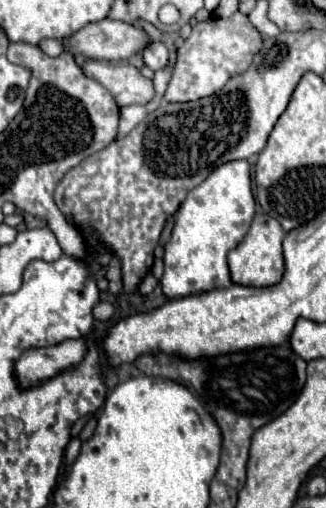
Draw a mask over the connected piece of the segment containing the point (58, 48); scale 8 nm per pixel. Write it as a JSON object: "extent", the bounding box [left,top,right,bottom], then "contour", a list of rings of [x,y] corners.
{"extent":[39,39,65,57],"contour":[[[45,39],[39,43],[39,47],[49,55],[49,57],[59,57],[61,53],[65,53],[65,43],[61,43],[59,39]]]}

